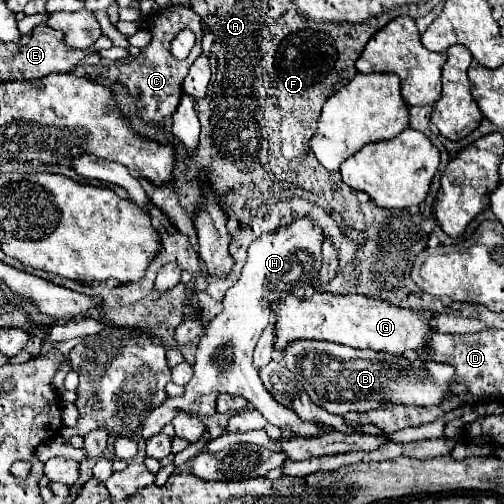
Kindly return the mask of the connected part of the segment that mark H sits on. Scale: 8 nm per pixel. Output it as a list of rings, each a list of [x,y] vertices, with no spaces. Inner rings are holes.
[[[297,218],[289,226],[279,226],[271,234],[263,234],[251,242],[247,250],[247,262],[241,270],[241,278],[235,286],[231,286],[223,298],[223,312],[217,314],[203,330],[203,338],[199,340],[197,358],[193,364],[193,378],[185,386],[185,394],[179,398],[167,398],[163,404],[153,408],[153,412],[145,418],[145,440],[159,434],[165,424],[169,424],[177,412],[189,412],[195,416],[213,416],[215,414],[215,400],[221,392],[243,396],[249,400],[255,410],[263,414],[263,418],[277,426],[289,428],[297,436],[317,436],[317,424],[303,422],[293,410],[281,406],[273,396],[265,390],[257,370],[253,368],[253,350],[273,320],[271,302],[277,298],[295,296],[305,298],[307,294],[315,292],[321,268],[321,244],[323,232],[321,226],[311,218]]]

